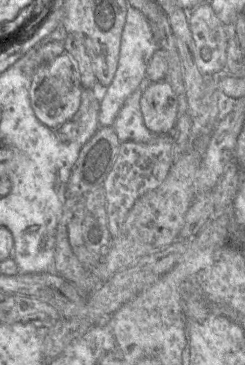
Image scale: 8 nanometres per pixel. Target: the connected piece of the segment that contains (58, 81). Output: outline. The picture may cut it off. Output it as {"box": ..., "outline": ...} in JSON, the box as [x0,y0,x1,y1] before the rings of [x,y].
{"box":[29,52,82,130],"outline":[[[64,52],[36,69],[29,90],[30,104],[36,118],[48,128],[56,130],[64,123],[76,118],[82,92],[77,66]]]}

